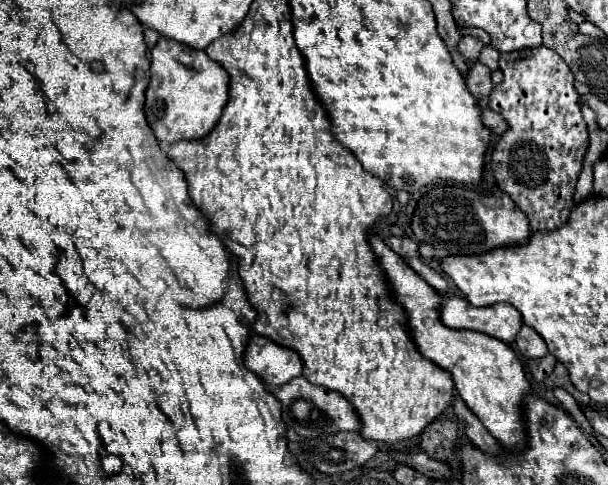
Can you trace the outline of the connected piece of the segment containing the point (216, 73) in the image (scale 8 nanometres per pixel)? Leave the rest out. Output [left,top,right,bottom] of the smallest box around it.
[145,40,229,142]

